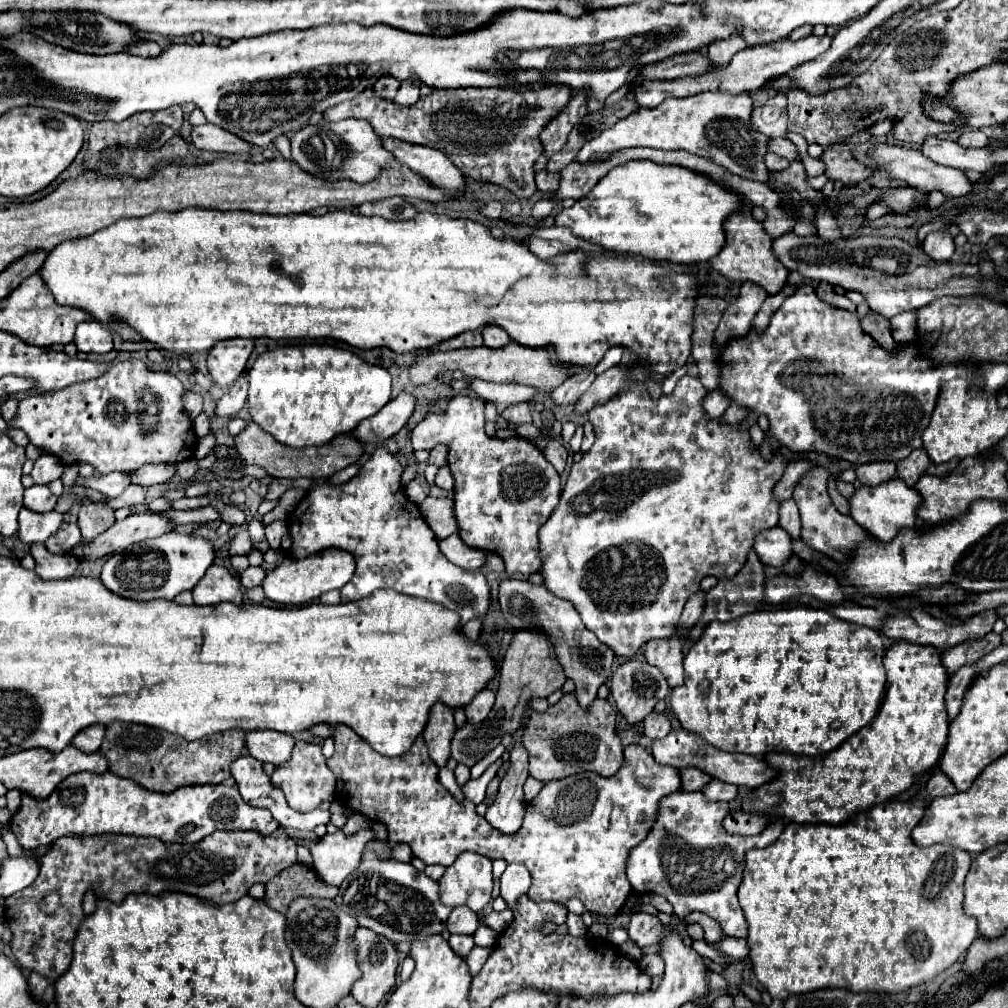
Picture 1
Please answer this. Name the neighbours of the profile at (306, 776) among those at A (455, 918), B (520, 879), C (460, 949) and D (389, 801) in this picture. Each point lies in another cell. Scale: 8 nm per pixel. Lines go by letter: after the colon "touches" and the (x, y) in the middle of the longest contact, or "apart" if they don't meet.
A: apart
B: apart
C: apart
D: touches (332, 775)

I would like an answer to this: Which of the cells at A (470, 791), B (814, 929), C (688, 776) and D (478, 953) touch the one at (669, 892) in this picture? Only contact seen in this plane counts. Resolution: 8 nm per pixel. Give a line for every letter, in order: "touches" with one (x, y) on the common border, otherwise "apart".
A: apart
B: touches (742, 876)
C: touches (690, 790)
D: apart

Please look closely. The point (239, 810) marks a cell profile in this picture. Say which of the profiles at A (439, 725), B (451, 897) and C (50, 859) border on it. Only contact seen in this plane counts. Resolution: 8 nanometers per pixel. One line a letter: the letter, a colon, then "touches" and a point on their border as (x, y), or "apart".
A: apart
B: apart
C: touches (164, 840)

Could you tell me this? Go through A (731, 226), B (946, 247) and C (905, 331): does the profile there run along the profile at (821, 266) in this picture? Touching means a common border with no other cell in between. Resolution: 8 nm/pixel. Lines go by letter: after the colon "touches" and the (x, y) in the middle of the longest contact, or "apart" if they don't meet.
A: touches (777, 258)
B: touches (932, 258)
C: touches (902, 312)

